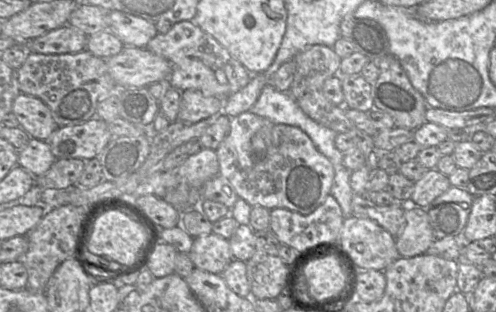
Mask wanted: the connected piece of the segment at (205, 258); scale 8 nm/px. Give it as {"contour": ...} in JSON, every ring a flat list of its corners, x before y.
{"contour":[[212,232,195,237,188,254,195,268,218,274,233,260,228,239]]}

